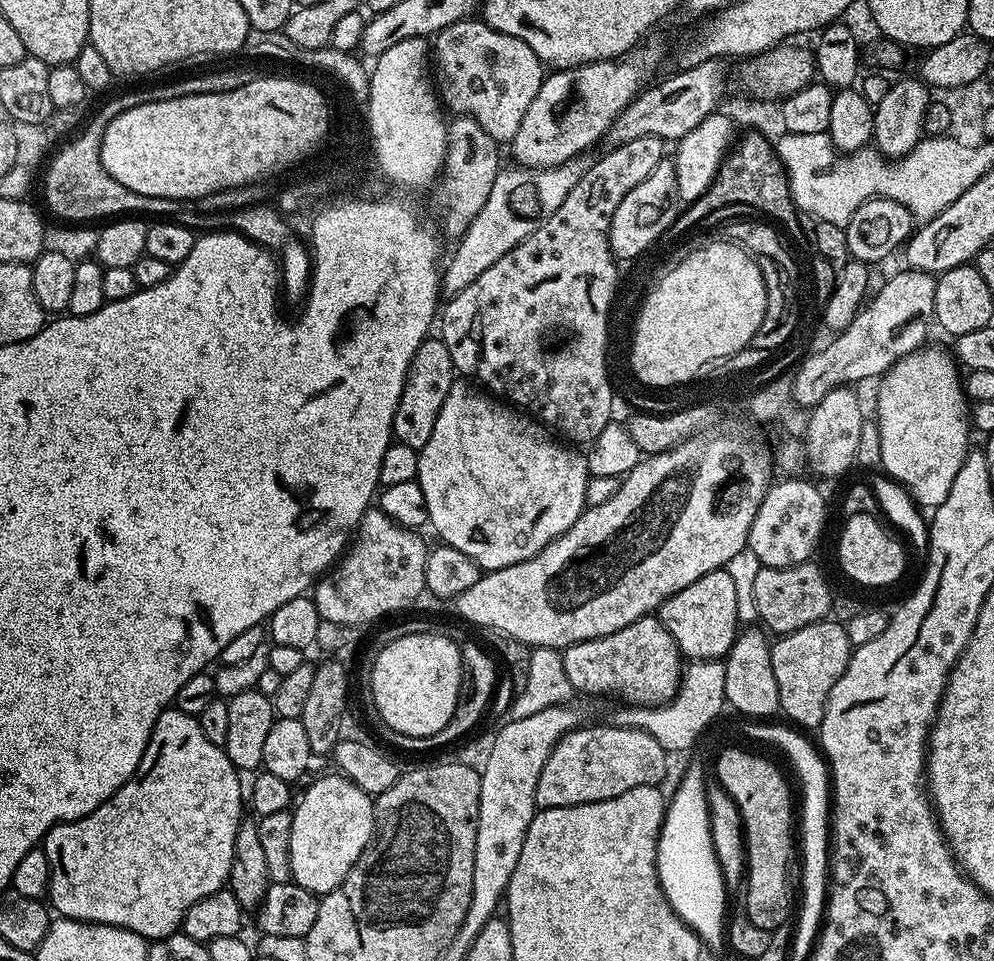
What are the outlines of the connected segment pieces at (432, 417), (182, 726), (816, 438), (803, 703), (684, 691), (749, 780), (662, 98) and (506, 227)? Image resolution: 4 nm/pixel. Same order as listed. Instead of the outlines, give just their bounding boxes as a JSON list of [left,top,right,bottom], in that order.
[[392,338,457,450],[42,706,246,942],[802,386,866,480],[772,618,854,730],[610,660,726,754],[714,748,794,933],[603,58,725,149],[442,158,590,298]]

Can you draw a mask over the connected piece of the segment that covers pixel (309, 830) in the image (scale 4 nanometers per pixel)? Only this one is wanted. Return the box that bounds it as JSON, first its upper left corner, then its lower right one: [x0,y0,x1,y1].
[290,774,376,894]

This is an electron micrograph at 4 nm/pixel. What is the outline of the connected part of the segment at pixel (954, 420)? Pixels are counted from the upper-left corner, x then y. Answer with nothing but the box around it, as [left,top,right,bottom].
[874,346,970,510]

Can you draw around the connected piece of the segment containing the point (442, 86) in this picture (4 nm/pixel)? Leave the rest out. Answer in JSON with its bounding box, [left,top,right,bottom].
[434,19,545,142]

